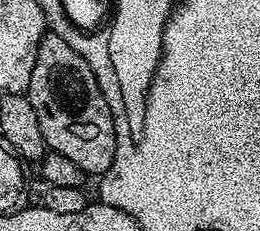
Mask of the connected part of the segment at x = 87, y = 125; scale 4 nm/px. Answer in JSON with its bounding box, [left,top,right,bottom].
[25,35,117,174]

